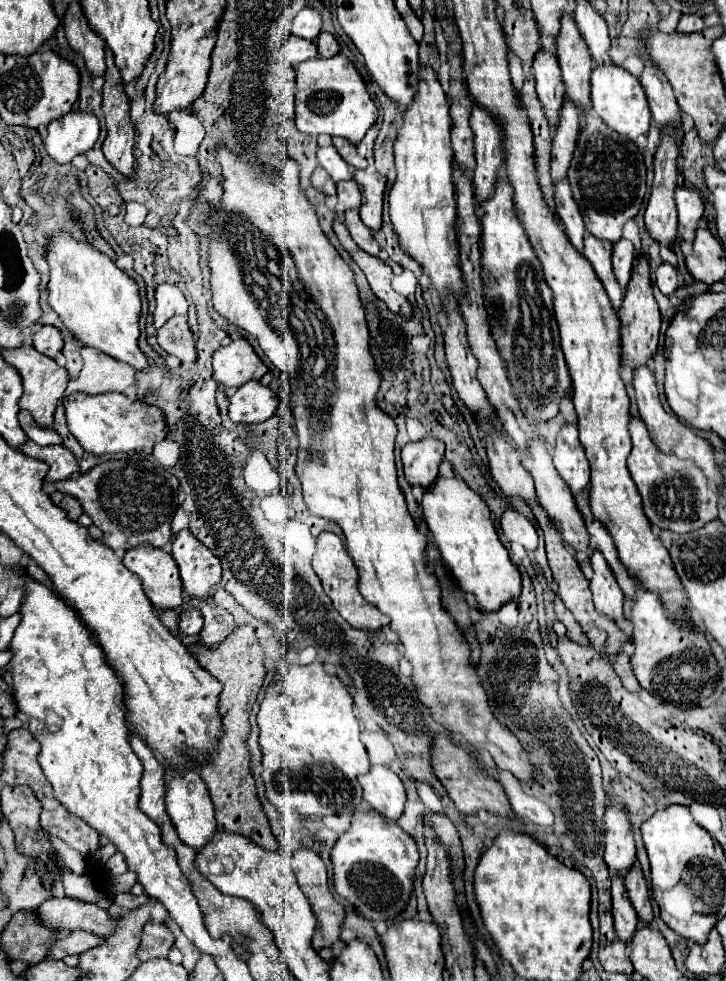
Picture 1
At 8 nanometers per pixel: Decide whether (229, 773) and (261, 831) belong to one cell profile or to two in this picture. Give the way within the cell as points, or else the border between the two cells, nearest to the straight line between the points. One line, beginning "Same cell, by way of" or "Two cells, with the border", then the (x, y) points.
Same cell, by way of (238, 807)

